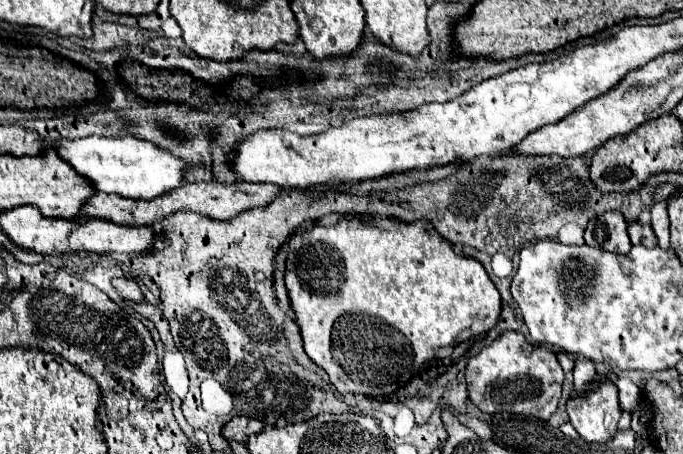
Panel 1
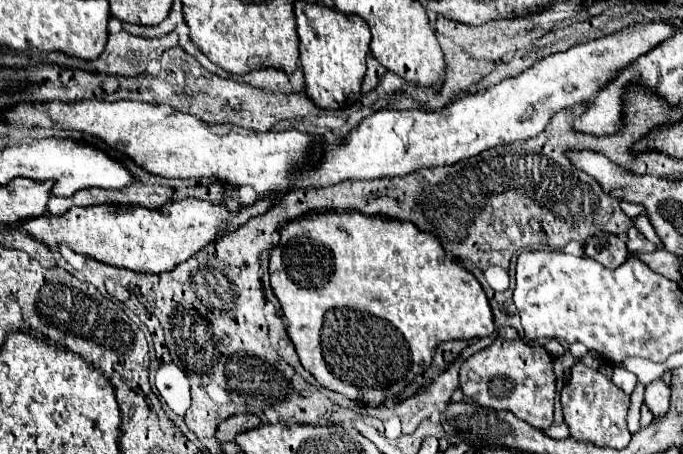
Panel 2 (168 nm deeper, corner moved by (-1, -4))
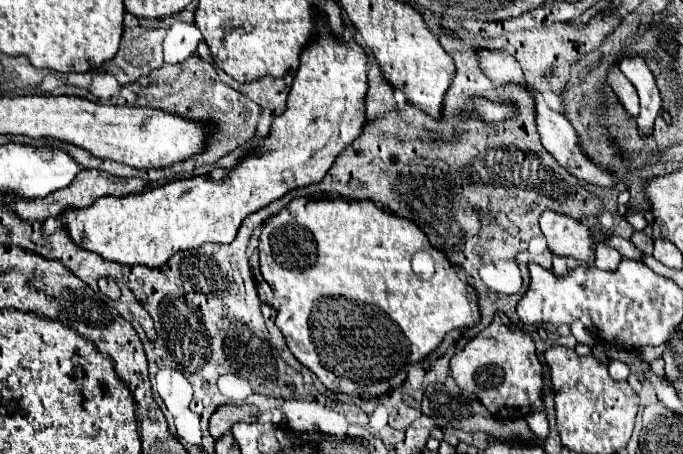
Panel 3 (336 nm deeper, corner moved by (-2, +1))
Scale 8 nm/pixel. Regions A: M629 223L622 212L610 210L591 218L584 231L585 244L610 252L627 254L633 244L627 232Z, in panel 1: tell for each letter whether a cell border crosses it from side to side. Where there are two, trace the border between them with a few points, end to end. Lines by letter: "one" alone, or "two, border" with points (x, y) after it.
A: one

